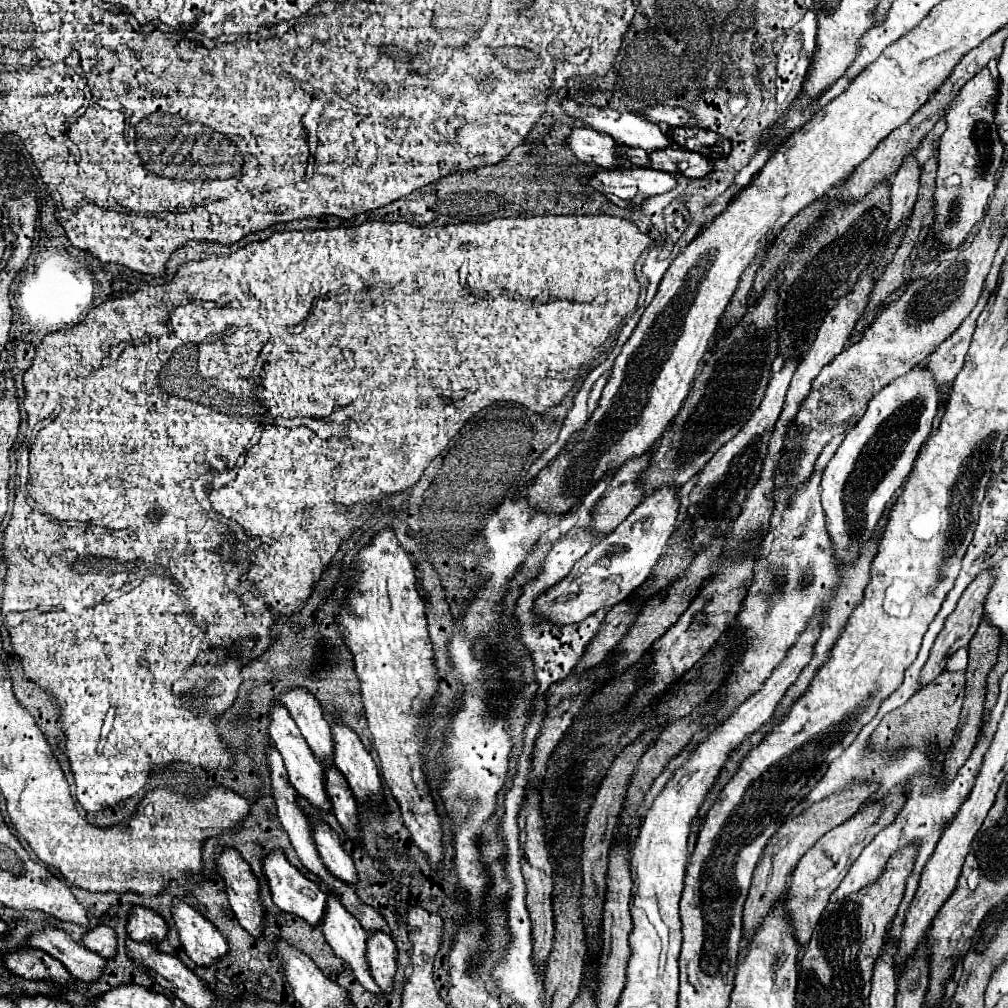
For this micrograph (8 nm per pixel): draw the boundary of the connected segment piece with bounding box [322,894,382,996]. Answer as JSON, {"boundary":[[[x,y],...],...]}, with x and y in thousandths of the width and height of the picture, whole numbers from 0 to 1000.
{"boundary":[[[325,887],[323,907],[319,913],[319,925],[331,946],[347,956],[353,972],[369,986],[379,988],[377,978],[371,974],[363,954],[363,931],[355,911],[351,911],[337,895],[333,887]]]}

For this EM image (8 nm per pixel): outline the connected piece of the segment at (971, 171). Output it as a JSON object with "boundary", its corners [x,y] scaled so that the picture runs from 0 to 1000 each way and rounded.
{"boundary":[[[982,60],[964,79],[956,83],[948,95],[942,111],[938,113],[940,127],[931,141],[931,177],[929,177],[929,234],[937,240],[937,248],[948,248],[958,238],[962,226],[976,214],[980,198],[988,187],[990,169],[994,163],[996,145],[988,133],[986,105],[990,97],[990,67]]]}

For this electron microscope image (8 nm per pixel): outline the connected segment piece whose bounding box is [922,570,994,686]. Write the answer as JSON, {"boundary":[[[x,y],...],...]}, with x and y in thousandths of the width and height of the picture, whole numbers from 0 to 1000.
{"boundary":[[[976,565],[974,569],[970,569],[970,573],[960,581],[960,585],[956,587],[956,591],[952,593],[948,605],[940,611],[938,619],[937,619],[937,625],[933,627],[931,635],[927,637],[927,643],[925,643],[925,649],[923,649],[923,655],[919,657],[919,661],[915,663],[915,681],[919,681],[925,673],[929,673],[937,663],[938,663],[938,653],[940,649],[946,649],[950,643],[956,643],[960,641],[960,637],[964,635],[970,619],[972,619],[972,613],[974,613],[974,597],[980,589],[980,583],[984,581],[986,577],[986,567],[982,565]]]}

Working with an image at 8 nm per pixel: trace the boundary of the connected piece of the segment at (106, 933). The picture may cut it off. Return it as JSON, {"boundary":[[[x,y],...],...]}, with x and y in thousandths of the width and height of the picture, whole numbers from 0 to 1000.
{"boundary":[[[95,919],[83,929],[83,938],[95,946],[99,946],[105,952],[111,952],[115,948],[115,925],[109,919]]]}

